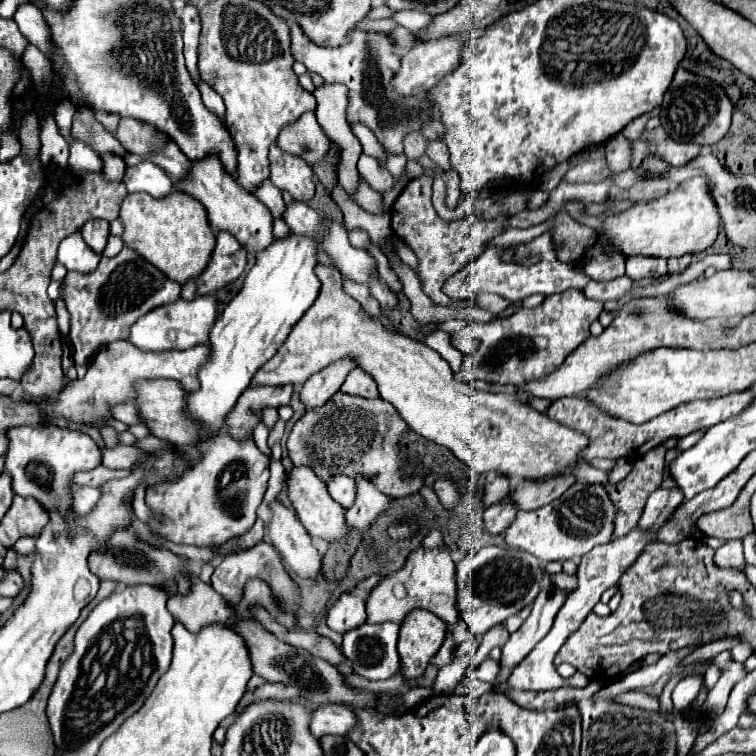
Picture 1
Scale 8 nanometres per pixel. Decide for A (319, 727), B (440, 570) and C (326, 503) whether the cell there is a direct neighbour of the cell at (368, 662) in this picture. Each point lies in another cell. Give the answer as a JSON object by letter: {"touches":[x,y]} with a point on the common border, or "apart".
{"A":"apart","B":{"touches":[383,622]},"C":"apart"}

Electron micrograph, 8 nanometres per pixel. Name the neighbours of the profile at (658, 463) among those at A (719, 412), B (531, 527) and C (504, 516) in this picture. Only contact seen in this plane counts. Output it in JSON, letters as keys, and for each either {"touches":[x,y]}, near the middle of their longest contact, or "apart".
{"A":{"touches":[647,451]},"B":{"touches":[616,509]},"C":"apart"}

